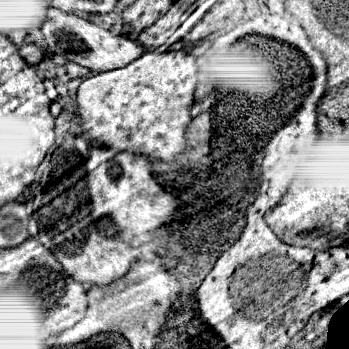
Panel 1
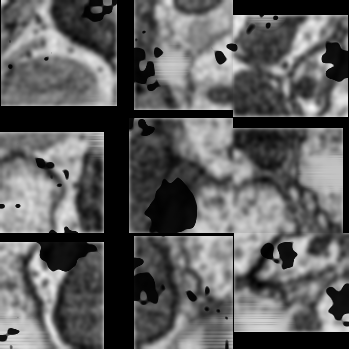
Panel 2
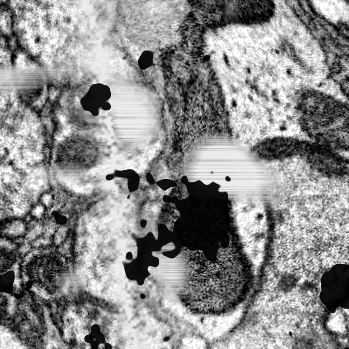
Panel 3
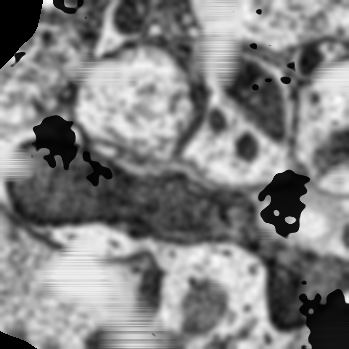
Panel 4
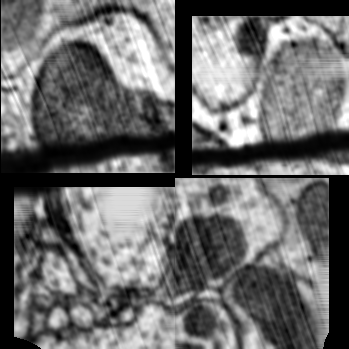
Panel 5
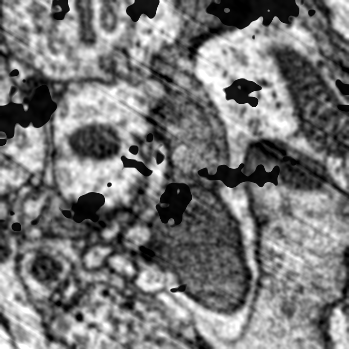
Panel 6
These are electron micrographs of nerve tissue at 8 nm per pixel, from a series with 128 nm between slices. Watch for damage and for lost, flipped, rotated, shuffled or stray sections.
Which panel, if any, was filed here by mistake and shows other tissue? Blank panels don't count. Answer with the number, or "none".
none

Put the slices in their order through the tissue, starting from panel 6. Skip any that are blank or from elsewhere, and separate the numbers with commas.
6, 3, 4, 1, 2, 5

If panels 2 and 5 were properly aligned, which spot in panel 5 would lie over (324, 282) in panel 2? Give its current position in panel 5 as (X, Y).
(26, 272)

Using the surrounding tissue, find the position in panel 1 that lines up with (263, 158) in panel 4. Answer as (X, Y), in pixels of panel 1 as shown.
(100, 236)

